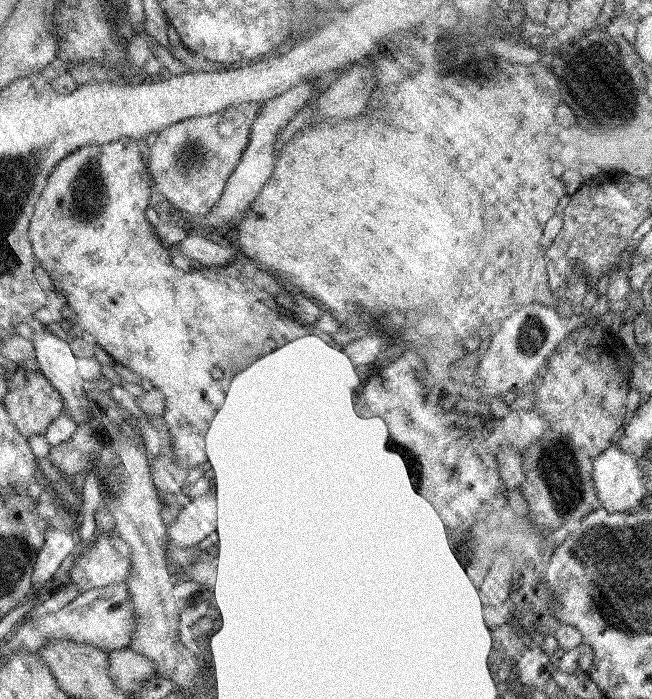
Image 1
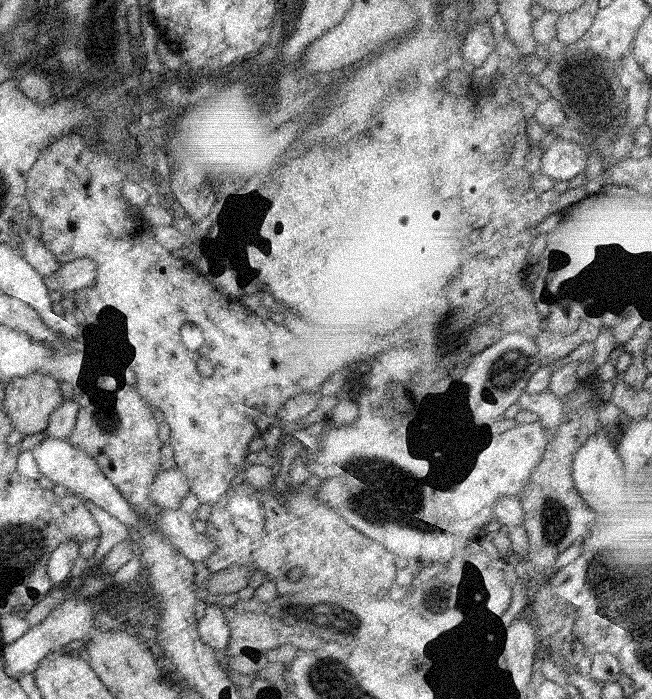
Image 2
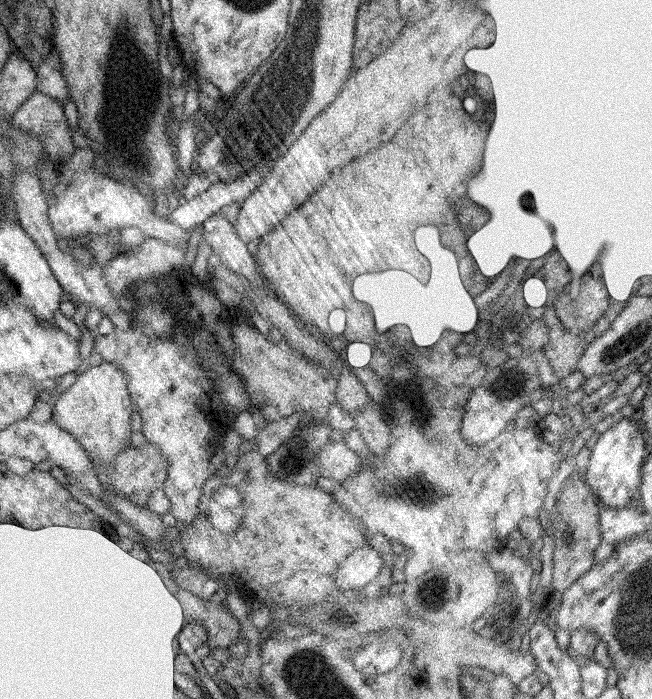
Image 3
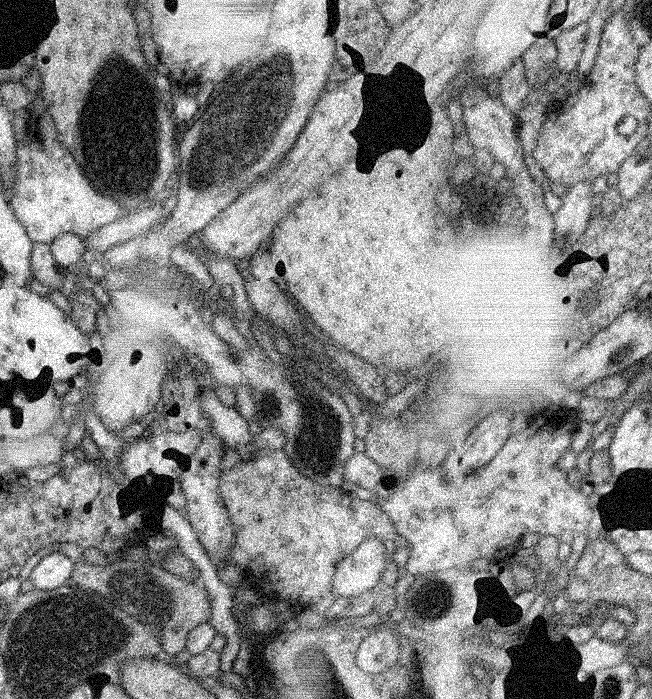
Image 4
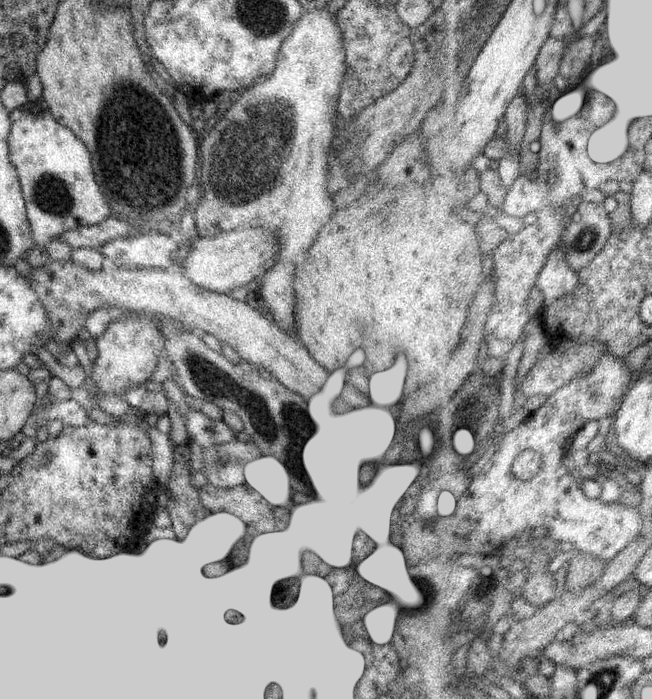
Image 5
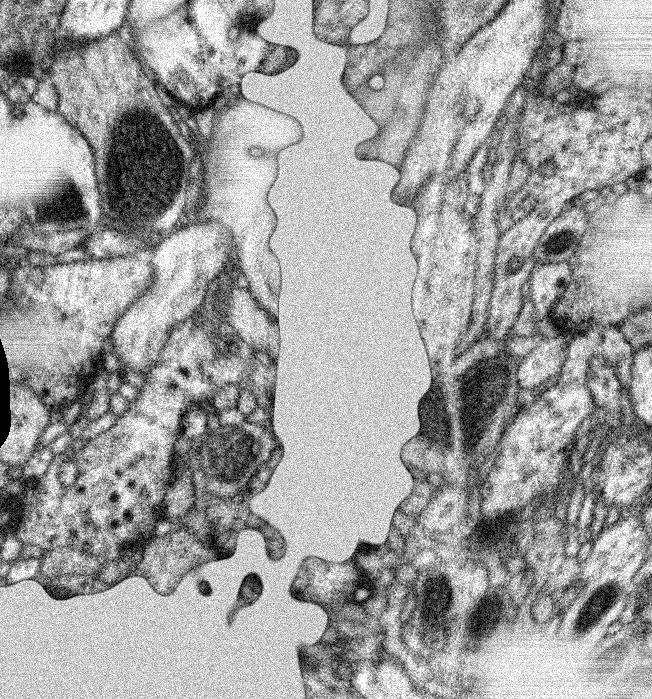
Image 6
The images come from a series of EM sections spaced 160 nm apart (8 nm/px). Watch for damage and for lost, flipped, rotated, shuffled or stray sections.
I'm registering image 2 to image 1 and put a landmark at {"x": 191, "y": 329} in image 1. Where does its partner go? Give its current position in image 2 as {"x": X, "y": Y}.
{"x": 189, "y": 331}

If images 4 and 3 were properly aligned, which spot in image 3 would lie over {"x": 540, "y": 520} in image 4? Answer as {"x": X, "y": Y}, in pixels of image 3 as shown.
{"x": 529, "y": 516}

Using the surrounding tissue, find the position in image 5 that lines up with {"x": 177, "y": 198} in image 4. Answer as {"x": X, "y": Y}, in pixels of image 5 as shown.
{"x": 194, "y": 205}

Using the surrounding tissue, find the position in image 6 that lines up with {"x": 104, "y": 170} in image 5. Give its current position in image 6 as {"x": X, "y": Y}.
{"x": 105, "y": 170}

